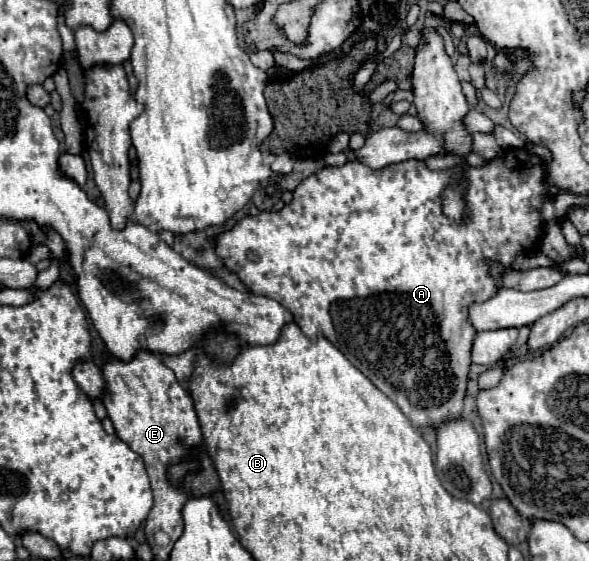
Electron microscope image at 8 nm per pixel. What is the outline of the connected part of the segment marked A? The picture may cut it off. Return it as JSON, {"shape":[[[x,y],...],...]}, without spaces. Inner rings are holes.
{"shape":[[[506,150],[498,160],[488,162],[484,168],[470,168],[466,172],[468,182],[468,194],[466,194],[466,206],[468,206],[468,218],[464,224],[456,224],[454,220],[446,218],[442,214],[442,202],[440,192],[452,184],[452,170],[434,172],[424,166],[420,160],[406,160],[402,164],[392,164],[378,170],[372,170],[370,166],[362,162],[346,162],[338,168],[322,168],[316,174],[308,176],[298,184],[294,190],[294,200],[284,206],[280,212],[262,212],[258,216],[246,216],[242,218],[230,232],[220,234],[216,242],[216,254],[226,262],[230,270],[238,274],[238,278],[254,292],[272,300],[278,300],[282,306],[290,308],[294,316],[298,316],[298,326],[306,336],[322,334],[328,338],[378,390],[382,390],[390,400],[398,404],[398,408],[410,418],[410,422],[420,426],[432,426],[438,428],[444,422],[458,420],[464,408],[464,394],[466,394],[466,382],[468,382],[468,368],[470,368],[470,350],[472,340],[476,336],[470,320],[468,320],[468,306],[472,302],[486,302],[494,292],[498,290],[496,280],[488,274],[486,260],[500,260],[502,264],[512,264],[518,254],[530,254],[538,252],[540,240],[544,234],[542,228],[542,216],[540,208],[546,202],[546,190],[544,190],[544,178],[546,178],[546,166],[540,156],[532,156],[528,150]],[[248,252],[256,252],[258,260],[248,260]]]}

